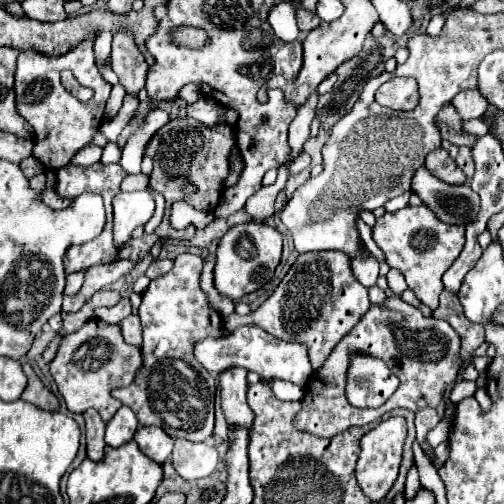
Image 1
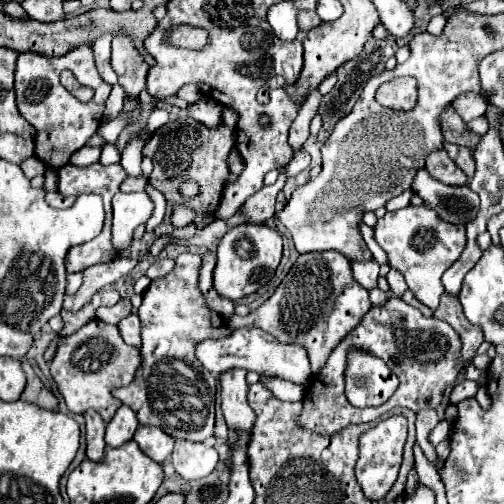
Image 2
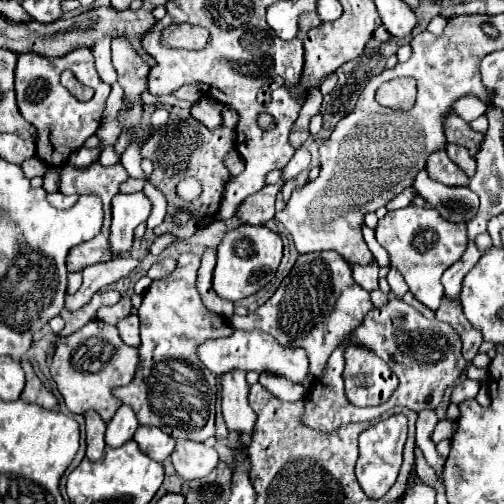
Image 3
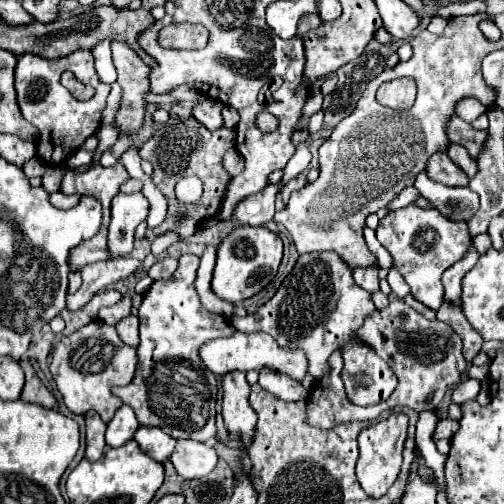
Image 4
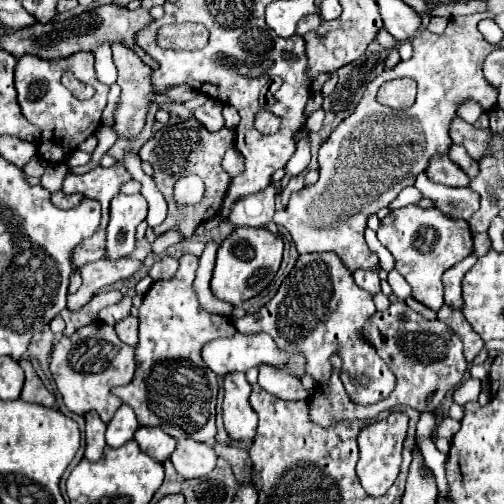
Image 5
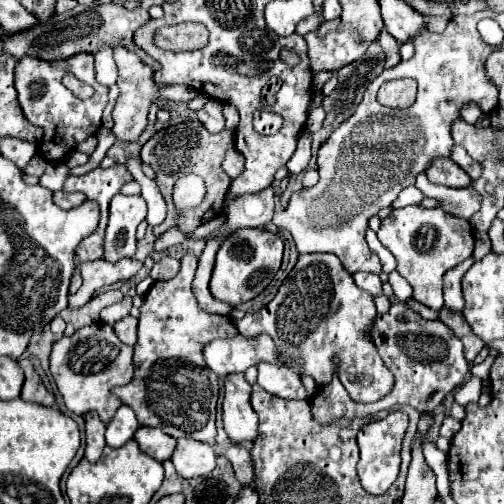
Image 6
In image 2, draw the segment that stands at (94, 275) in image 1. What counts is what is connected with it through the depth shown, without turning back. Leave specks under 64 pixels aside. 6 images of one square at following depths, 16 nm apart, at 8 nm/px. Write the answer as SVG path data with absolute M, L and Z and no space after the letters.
M118 256L114 260L114 264L94 264L94 266L88 266L82 272L84 274L84 284L80 286L80 290L74 296L66 296L64 298L64 310L70 310L70 312L80 310L86 302L90 302L90 298L100 288L114 284L122 276L128 276L136 264L138 264L138 260L120 258Z

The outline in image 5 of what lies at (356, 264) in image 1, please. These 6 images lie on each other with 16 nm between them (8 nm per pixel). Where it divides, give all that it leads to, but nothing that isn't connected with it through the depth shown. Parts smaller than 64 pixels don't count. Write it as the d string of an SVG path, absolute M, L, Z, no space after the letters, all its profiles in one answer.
M360 270L360 272L354 272L352 276L354 276L354 282L356 282L362 290L370 292L372 296L378 294L378 292L382 292L382 290L380 290L380 278L378 278L376 272L364 272L364 270Z

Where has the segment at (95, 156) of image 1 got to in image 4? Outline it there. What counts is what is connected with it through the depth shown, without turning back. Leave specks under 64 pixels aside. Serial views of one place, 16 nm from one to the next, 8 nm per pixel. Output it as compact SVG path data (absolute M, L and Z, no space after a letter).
M76 150L72 152L72 156L66 160L68 166L84 166L84 164L90 164L95 154L95 150L92 152L84 152L84 150Z

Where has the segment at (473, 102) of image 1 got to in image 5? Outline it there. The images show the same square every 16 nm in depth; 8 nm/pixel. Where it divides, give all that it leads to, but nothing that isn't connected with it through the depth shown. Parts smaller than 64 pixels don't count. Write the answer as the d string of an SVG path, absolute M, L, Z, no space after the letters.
M468 102L468 104L460 106L460 118L466 120L466 122L470 122L470 124L474 124L482 112L484 110L478 104L474 104L474 102Z

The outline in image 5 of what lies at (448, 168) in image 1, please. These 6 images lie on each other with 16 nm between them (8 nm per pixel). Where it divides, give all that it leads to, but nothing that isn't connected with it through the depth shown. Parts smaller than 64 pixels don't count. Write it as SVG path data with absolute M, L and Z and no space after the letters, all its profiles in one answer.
M436 156L430 160L430 166L426 170L428 178L436 184L444 184L444 186L454 186L454 188L462 188L470 184L468 174L454 164L448 156Z

